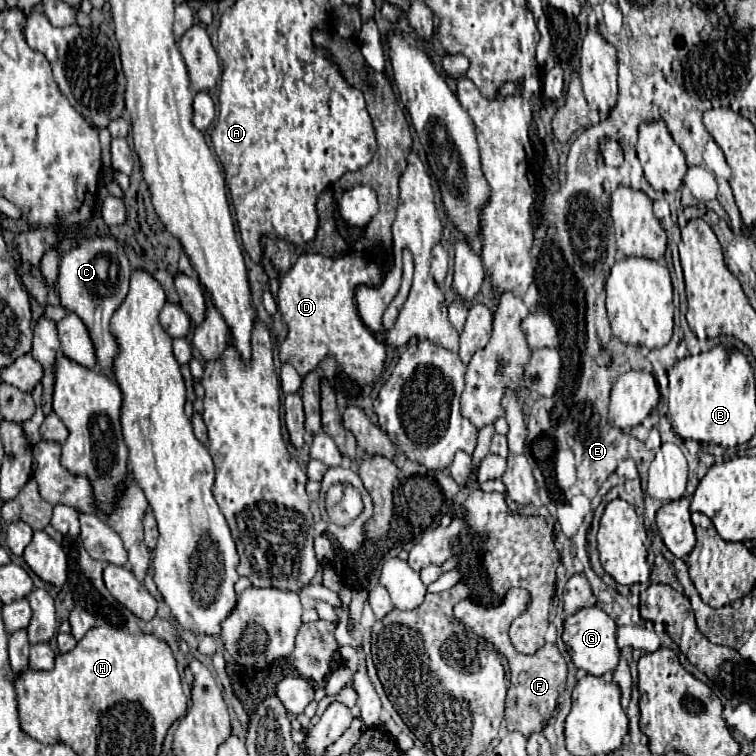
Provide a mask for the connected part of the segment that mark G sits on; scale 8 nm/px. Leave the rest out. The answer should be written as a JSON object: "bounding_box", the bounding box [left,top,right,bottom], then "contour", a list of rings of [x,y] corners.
{"bounding_box":[562,606,620,676],"contour":[[[588,606],[568,616],[564,620],[562,640],[568,646],[568,654],[578,670],[584,670],[592,676],[604,676],[616,670],[620,656],[620,650],[616,646],[616,624],[600,606]]]}

